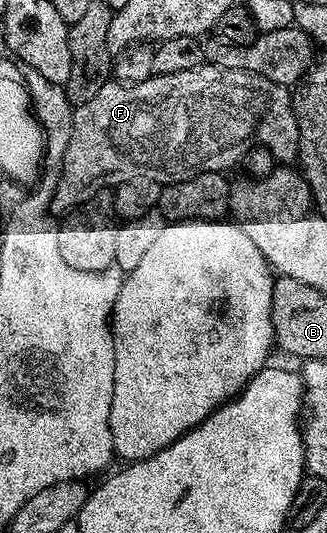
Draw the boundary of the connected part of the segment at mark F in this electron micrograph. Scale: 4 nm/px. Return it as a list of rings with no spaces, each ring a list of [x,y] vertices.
[[[203,62],[201,67],[184,69],[180,73],[172,73],[171,75],[151,74],[149,79],[139,83],[127,85],[117,81],[108,81],[100,89],[100,93],[96,93],[96,97],[92,97],[92,101],[84,101],[73,108],[68,149],[64,149],[64,157],[62,158],[62,176],[54,190],[54,196],[50,202],[50,211],[69,213],[82,203],[88,202],[97,191],[113,189],[118,184],[127,183],[133,179],[154,179],[157,183],[165,185],[188,181],[188,177],[196,177],[200,173],[208,173],[209,171],[226,173],[229,172],[229,167],[238,158],[241,160],[255,145],[269,151],[279,164],[290,165],[298,158],[298,140],[298,119],[294,115],[294,100],[291,88],[276,81],[268,81],[259,75],[253,75],[250,71],[233,71],[232,69],[216,67],[213,63]]]

